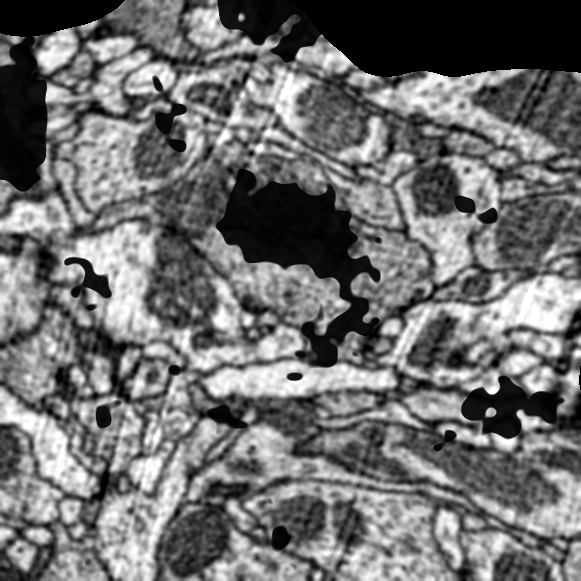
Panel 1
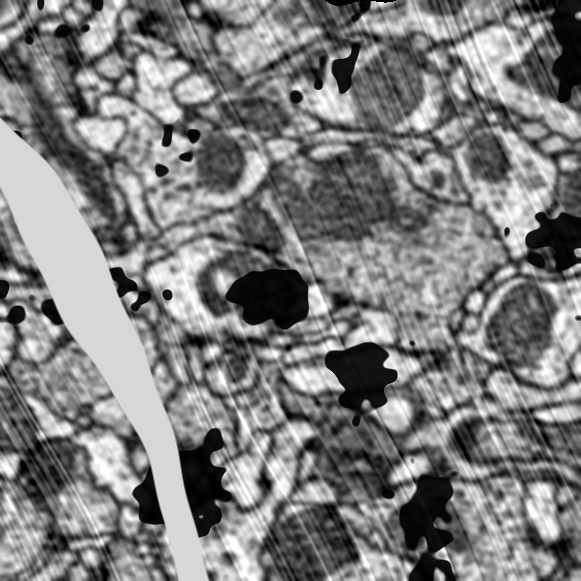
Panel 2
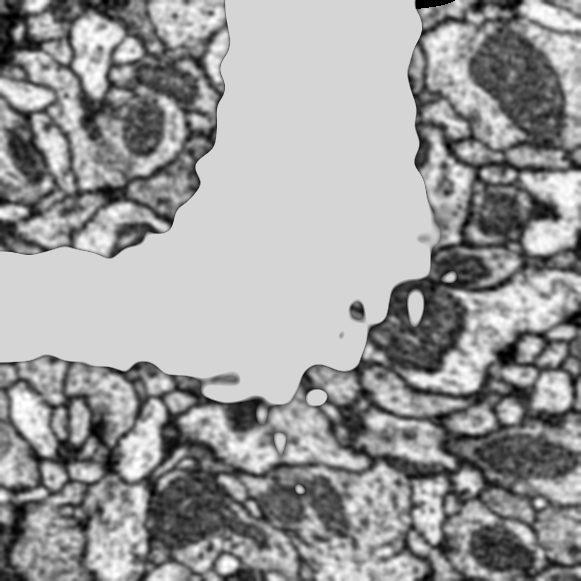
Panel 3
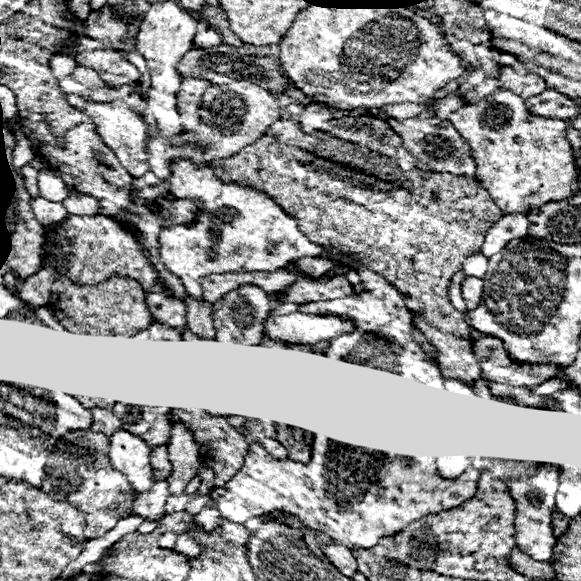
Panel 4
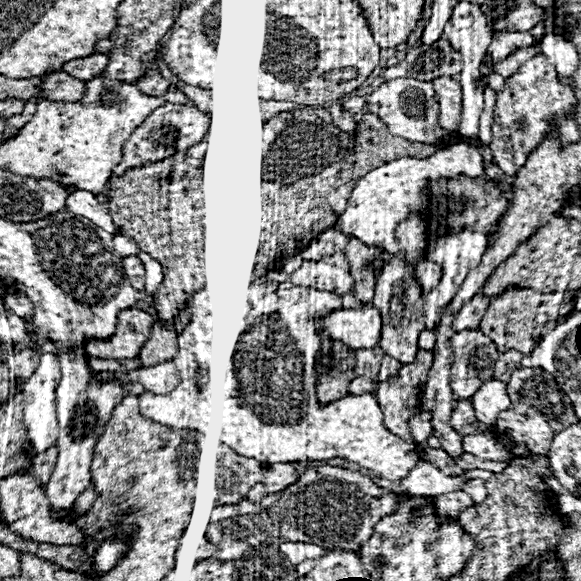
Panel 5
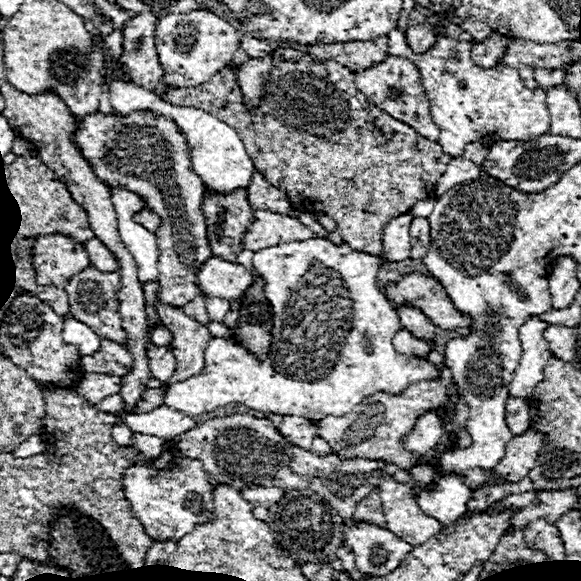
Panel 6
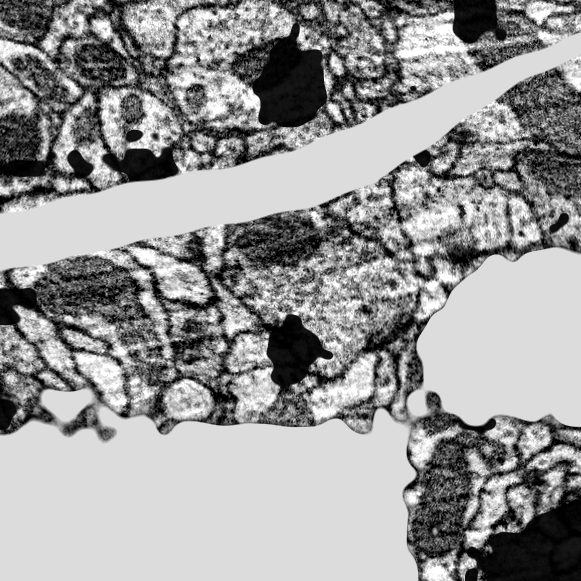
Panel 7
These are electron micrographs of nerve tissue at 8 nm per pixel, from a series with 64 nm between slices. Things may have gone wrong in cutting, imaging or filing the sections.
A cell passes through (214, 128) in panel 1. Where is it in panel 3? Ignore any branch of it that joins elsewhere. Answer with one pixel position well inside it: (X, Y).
(199, 124)

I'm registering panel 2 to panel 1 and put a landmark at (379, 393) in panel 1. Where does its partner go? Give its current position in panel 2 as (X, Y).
(471, 377)

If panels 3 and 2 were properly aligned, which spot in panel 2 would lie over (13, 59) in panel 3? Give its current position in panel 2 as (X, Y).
(81, 100)

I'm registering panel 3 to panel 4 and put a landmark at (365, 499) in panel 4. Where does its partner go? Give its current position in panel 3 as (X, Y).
(261, 436)

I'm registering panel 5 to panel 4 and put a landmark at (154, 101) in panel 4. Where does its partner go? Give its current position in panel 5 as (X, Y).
(479, 96)

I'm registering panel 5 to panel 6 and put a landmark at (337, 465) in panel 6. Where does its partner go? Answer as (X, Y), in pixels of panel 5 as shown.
(238, 510)

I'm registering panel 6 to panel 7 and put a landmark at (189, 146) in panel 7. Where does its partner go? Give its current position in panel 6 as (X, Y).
(247, 55)

